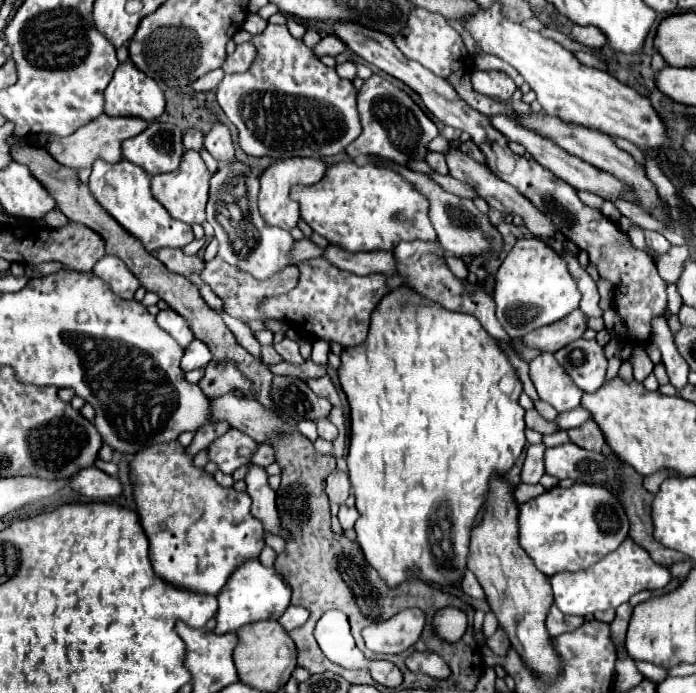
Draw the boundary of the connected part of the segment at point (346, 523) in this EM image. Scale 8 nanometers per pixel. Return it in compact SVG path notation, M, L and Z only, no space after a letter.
M341 506L338 513L338 519L340 525L342 525L342 529L344 529L344 531L346 531L346 529L352 529L359 516L355 507Z

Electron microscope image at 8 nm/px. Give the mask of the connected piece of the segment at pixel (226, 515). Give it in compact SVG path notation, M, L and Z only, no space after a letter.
M180 441L160 443L156 447L138 451L130 459L128 471L140 523L150 541L152 567L158 577L196 593L218 595L236 567L248 559L258 559L266 543L262 523L250 515L250 495L238 493L232 487L220 487L210 473L192 463L192 457L186 453L186 447L182 447Z

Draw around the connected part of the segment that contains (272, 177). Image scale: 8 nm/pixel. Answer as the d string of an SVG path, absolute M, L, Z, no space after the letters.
M296 157L296 159L284 159L272 163L262 175L260 175L260 197L258 197L258 207L260 215L274 227L290 231L296 227L300 215L298 215L298 203L290 197L290 187L300 183L300 185L314 185L324 177L326 165L320 159L308 159L308 157Z

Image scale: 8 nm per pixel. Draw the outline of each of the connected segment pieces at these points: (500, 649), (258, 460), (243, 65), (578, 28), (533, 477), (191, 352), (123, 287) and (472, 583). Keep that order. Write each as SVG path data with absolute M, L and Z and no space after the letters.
M496 631L492 637L488 637L488 643L486 643L488 647L492 647L492 651L494 653L498 653L498 655L506 655L506 651L508 651L508 647L510 647L510 643L508 643L508 639L504 639L504 631Z
M262 443L258 447L258 451L254 453L254 457L252 457L252 463L254 465L260 465L260 467L268 467L272 461L274 461L274 449L270 445Z
M240 43L236 45L236 51L226 57L222 69L224 73L242 73L252 65L254 57L256 57L256 49L252 47L252 43Z
M574 25L572 27L572 35L570 35L574 41L586 45L586 47L592 47L592 49L600 49L604 47L608 41L604 39L604 33L598 29L598 27L592 27L592 25Z
M542 443L528 447L524 467L522 467L524 483L538 483L540 477L544 475L544 451L546 451L546 447Z
M194 339L194 341L184 349L180 367L182 367L182 371L192 371L192 369L198 369L198 367L202 367L202 365L208 365L210 359L212 359L212 355L210 355L208 347L206 347L202 341Z
M104 255L96 265L94 265L94 273L110 285L110 289L122 297L122 299L132 299L136 289L138 289L138 279L128 271L128 267L112 257L112 255Z
M466 571L462 577L462 591L474 599L484 599L484 591L482 591L478 579L470 571Z

